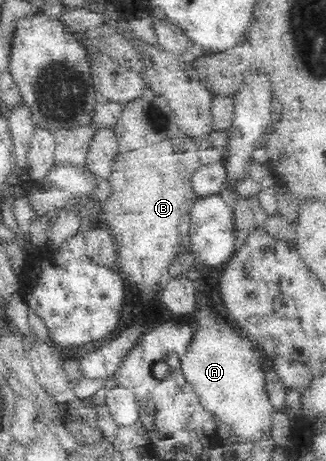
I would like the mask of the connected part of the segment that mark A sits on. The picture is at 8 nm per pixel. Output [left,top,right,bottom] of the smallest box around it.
[181,301,276,444]

